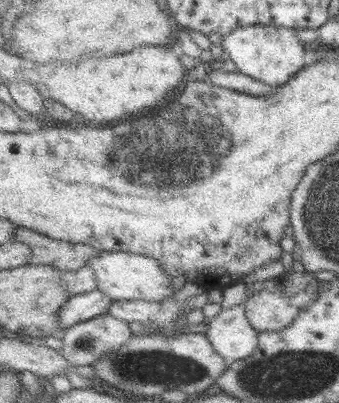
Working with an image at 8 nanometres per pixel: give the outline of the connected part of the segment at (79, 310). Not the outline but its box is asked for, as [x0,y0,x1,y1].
[59,289,115,329]

